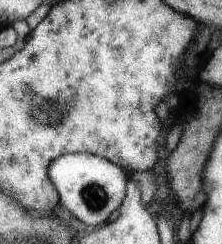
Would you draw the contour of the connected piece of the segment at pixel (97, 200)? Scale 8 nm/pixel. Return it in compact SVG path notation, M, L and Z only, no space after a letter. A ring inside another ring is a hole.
M74 152L62 154L52 161L49 165L49 178L53 181L60 195L61 204L66 207L67 211L82 223L96 227L100 223L105 223L110 217L110 213L115 209L119 209L124 203L130 175L126 173L125 169L122 169L122 166L116 165L109 159L93 153Z

